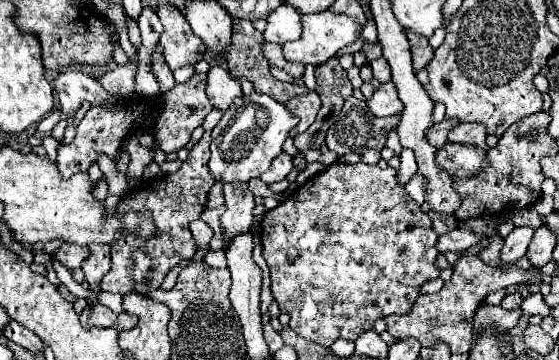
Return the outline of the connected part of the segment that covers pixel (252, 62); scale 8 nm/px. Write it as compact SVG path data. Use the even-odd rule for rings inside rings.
M233 18L233 34L231 34L231 44L229 48L223 52L223 58L227 60L227 68L235 78L245 78L249 82L253 82L255 92L267 94L279 102L287 102L293 96L299 96L303 92L307 92L305 84L295 84L295 82L281 82L277 80L271 72L269 72L269 60L263 56L263 34L259 30L255 30L251 20L241 20L241 18Z

